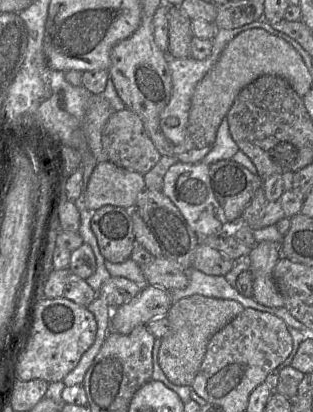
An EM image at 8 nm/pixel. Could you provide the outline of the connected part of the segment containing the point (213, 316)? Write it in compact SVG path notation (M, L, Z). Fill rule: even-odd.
M199 294L184 297L174 302L167 313L170 328L161 338L158 352L159 365L168 380L177 386L191 386L200 369L210 339L244 309L245 307L235 300L206 297Z

